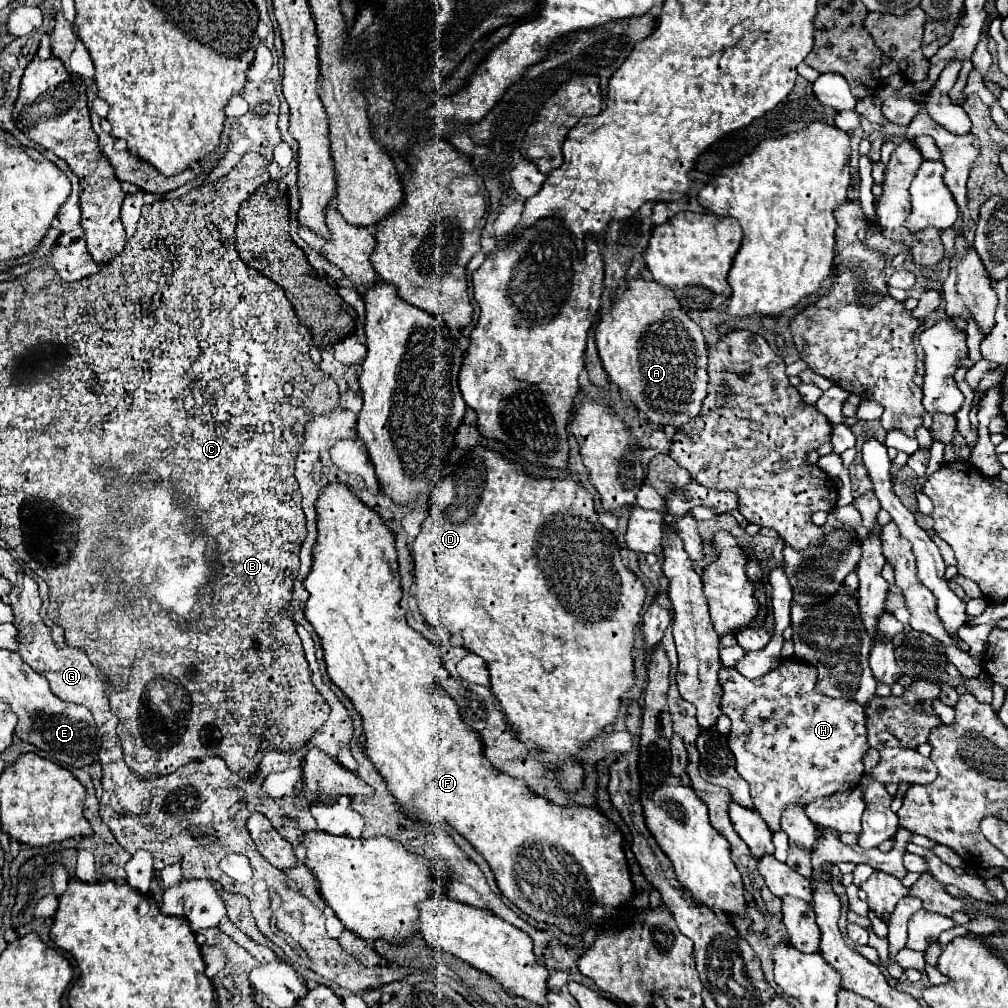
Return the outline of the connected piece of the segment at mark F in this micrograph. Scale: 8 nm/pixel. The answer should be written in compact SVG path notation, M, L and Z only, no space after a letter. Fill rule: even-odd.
M331 483L331 485L327 485L323 489L323 493L317 499L317 525L319 525L319 537L317 537L317 543L313 547L313 569L311 569L311 573L307 575L307 579L303 583L305 589L311 595L309 601L305 603L305 617L313 625L315 633L321 637L321 647L325 651L325 663L327 663L329 679L351 699L353 707L363 717L365 753L367 753L367 757L371 759L371 763L375 765L379 775L385 779L389 793L397 799L397 803L401 805L405 815L411 817L411 819L427 821L427 823L449 823L489 863L489 867L495 873L495 881L497 881L501 893L513 905L517 905L523 913L527 913L535 921L555 925L557 929L561 929L567 935L583 935L597 921L607 921L607 919L613 919L613 917L621 917L623 915L623 905L633 899L633 883L631 883L629 867L627 867L625 853L623 853L623 847L621 847L621 843L623 843L621 831L601 811L597 811L593 807L557 807L557 805L549 803L545 797L531 793L523 781L513 779L513 777L509 777L505 773L499 773L497 769L489 765L489 761L485 759L484 748L479 735L471 727L467 727L467 723L461 719L461 715L457 711L455 701L437 683L435 671L441 667L439 649L431 641L427 641L421 633L411 629L407 625L407 621L405 621L405 611L399 605L399 601L401 601L401 577L399 577L399 571L397 571L395 537L385 527L381 517L373 509L365 507L347 487L343 487L341 483Z

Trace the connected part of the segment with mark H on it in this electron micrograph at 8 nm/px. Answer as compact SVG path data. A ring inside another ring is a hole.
M791 657L783 659L779 667L757 679L743 677L735 667L721 667L719 683L723 685L721 711L733 723L729 731L729 747L737 759L737 771L751 785L753 805L773 833L781 829L781 815L789 805L807 809L807 803L815 799L827 799L837 791L849 791L859 785L863 777L863 755L869 749L865 709L855 701L831 699L815 693L815 667Z

